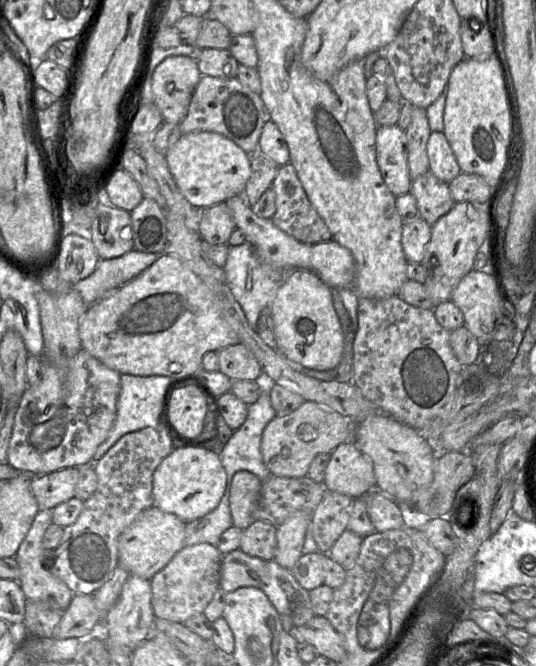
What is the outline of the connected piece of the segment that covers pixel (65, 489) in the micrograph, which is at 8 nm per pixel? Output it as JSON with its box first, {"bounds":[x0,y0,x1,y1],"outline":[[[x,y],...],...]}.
{"bounds":[31,467,78,510],"outline":[[[67,467],[31,478],[31,491],[39,510],[52,510],[61,503],[75,497],[78,467]]]}

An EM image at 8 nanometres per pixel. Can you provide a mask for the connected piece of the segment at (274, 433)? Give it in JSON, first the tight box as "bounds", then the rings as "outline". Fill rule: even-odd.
{"bounds":[261,401,354,478],"outline":[[[305,401],[295,411],[285,416],[275,416],[264,429],[261,441],[263,461],[272,475],[278,477],[300,478],[307,476],[309,467],[316,456],[322,453],[332,453],[335,448],[345,441],[354,442],[354,426],[352,421],[327,405],[313,401]]]}

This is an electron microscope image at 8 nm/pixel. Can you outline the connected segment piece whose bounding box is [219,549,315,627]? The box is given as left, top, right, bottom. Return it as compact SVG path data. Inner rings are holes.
M240 549L224 555L220 568L219 587L225 593L235 591L241 587L255 587L261 589L269 598L279 615L290 616L295 627L307 624L314 616L309 592L299 585L292 572L280 566L276 561L266 561L252 557Z

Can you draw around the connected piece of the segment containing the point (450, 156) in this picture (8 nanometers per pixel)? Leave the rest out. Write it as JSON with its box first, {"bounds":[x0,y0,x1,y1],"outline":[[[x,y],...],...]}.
{"bounds":[427,131,461,183],"outline":[[[432,131],[427,141],[429,170],[441,181],[449,183],[461,169],[444,132]]]}

